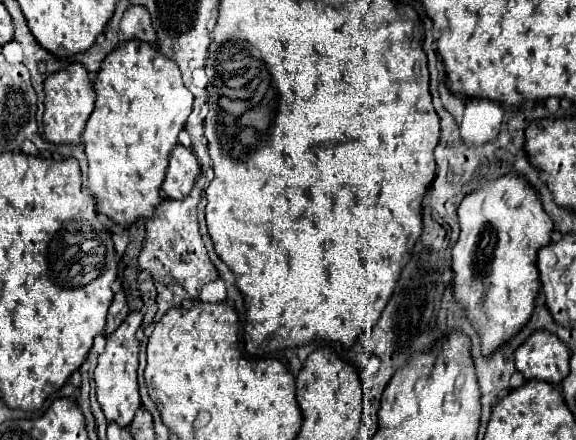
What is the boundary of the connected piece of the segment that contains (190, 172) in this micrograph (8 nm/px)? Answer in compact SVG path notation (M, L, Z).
M176 145L170 155L170 165L162 189L170 199L184 199L192 191L200 171L202 167L194 153L184 145Z

